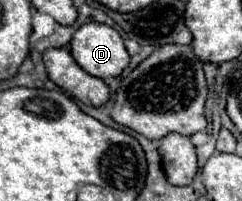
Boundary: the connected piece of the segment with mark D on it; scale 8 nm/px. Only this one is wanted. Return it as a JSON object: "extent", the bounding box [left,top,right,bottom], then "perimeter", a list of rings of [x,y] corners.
{"extent":[70,21,130,79],"perimeter":[[[96,21],[84,23],[72,35],[70,51],[76,63],[86,73],[100,77],[100,79],[120,75],[130,61],[130,55],[124,47],[124,39],[120,37],[120,33]]]}

